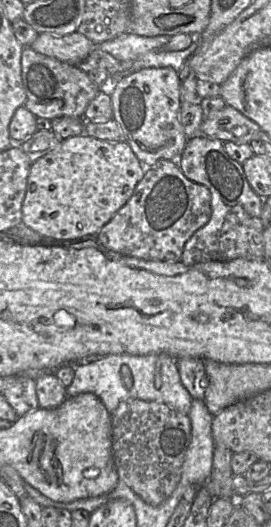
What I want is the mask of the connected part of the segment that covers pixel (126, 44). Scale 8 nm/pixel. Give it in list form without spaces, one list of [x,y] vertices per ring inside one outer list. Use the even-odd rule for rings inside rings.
[[[124,33],[112,40],[107,40],[98,47],[119,61],[133,62],[131,72],[139,71],[143,68],[163,68],[172,67],[179,73],[185,61],[198,48],[200,34],[193,35],[192,44],[180,51],[168,51],[166,45],[171,36],[140,36]]]

